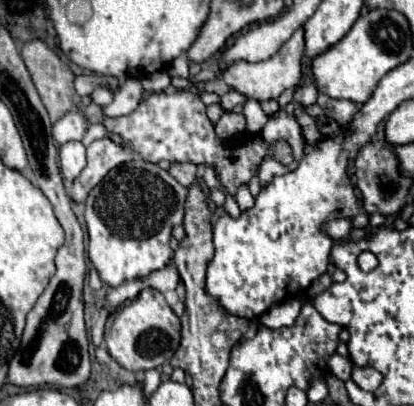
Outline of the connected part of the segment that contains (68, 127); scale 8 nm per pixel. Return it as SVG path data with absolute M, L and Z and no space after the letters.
M69 111L61 121L57 121L53 125L53 139L61 145L67 141L73 141L73 139L81 141L87 127L89 127L89 123L81 111Z

